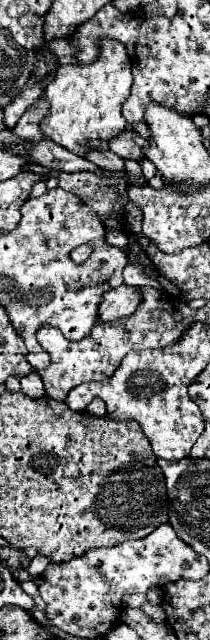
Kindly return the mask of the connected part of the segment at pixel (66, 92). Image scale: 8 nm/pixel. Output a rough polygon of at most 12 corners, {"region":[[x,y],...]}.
{"region":[[126,45],[58,65],[44,137],[76,155],[126,129]]}

